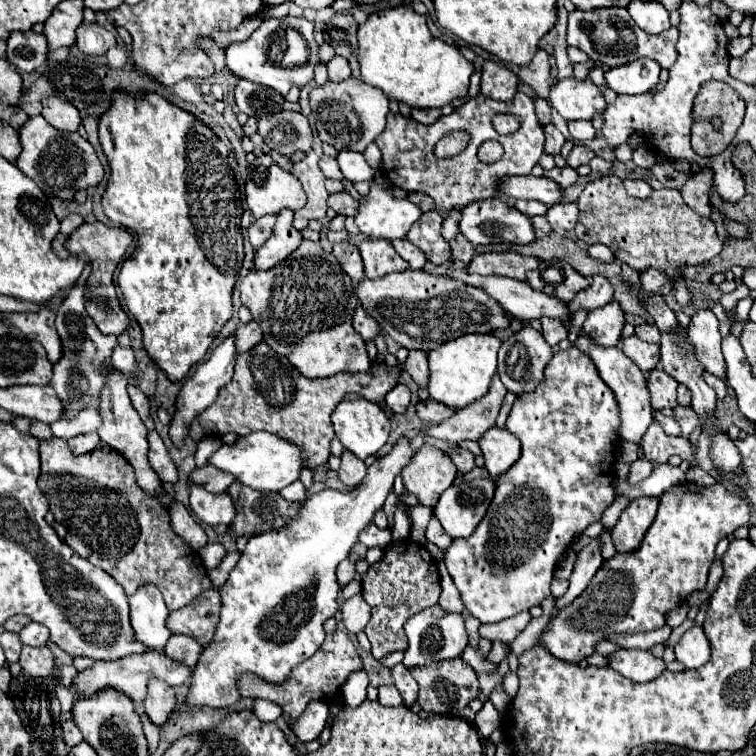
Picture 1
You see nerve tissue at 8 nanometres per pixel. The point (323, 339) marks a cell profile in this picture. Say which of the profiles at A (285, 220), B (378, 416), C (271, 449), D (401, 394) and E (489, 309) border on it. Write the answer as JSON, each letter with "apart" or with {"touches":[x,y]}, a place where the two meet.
{"A":{"touches":[281,260]},"B":"apart","C":"apart","D":"apart","E":{"touches":[357,297]}}

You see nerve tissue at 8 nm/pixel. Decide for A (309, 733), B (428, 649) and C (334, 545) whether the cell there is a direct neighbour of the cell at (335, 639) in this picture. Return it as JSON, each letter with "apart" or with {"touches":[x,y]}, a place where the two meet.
{"A":{"touches":[307,705]},"B":"apart","C":{"touches":[287,676]}}

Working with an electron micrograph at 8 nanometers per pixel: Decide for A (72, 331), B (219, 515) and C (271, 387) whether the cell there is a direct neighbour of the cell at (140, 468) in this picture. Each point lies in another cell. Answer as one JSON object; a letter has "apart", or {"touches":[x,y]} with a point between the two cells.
{"A":{"touches":[98,401]},"B":"apart","C":"apart"}

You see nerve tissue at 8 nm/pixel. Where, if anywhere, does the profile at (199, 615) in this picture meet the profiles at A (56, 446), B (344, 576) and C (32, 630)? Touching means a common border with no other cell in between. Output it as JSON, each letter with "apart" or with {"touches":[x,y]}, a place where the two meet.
{"A":{"touches":[192,601]},"B":"apart","C":"apart"}

